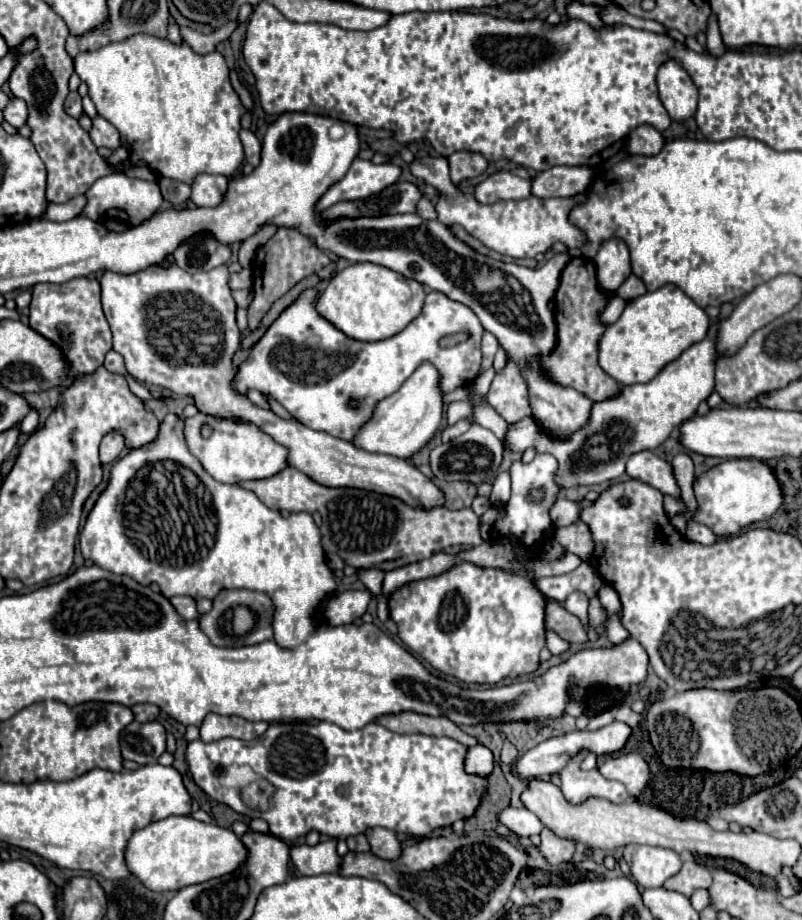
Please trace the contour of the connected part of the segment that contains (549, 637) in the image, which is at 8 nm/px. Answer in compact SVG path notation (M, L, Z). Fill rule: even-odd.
M552 631L546 633L546 643L548 643L548 649L552 651L552 655L562 655L562 653L566 653L566 651L570 649L570 643L564 641L564 639L560 639L560 637L558 637L556 633L552 633Z

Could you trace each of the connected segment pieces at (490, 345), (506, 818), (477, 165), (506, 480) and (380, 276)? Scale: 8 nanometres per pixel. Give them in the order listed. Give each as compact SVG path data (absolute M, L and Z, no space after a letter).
M484 333L484 337L482 337L482 365L481 369L478 373L478 377L486 370L490 365L492 365L492 361L494 361L494 355L496 355L496 351L498 351L498 347L500 347L500 343L498 343L498 339L492 335L492 333Z
M506 807L504 811L498 813L498 821L502 825L506 825L510 831L518 833L518 835L534 835L534 833L540 833L540 829L544 827L540 823L540 819L528 811L528 809L514 809L514 807Z
M458 151L448 157L450 161L450 177L452 183L460 183L464 179L474 179L486 169L486 159L480 153Z
M498 471L496 481L494 481L494 489L492 489L492 495L490 495L490 501L492 501L492 505L496 509L504 507L504 503L508 501L508 495L510 495L510 473L508 471Z
M356 263L336 273L316 303L316 311L346 337L356 341L382 341L400 333L416 319L424 305L424 287L374 263Z

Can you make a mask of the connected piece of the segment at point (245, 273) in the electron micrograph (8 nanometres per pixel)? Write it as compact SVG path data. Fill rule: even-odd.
M242 269L240 273L230 275L230 289L244 289L244 287L252 287L252 271L250 269Z

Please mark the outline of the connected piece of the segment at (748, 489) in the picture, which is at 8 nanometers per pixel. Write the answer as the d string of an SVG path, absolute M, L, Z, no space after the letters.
M728 459L708 469L694 481L694 495L698 509L688 521L702 523L718 537L738 535L752 523L760 523L776 513L782 503L780 487L776 487L776 475L768 471L766 463L756 459Z

